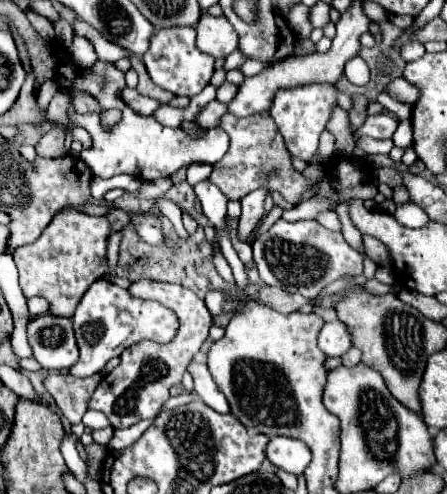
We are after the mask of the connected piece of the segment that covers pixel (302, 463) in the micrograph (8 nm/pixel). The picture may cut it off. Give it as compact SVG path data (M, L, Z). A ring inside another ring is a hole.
M290 437L270 439L265 456L274 467L294 475L302 475L310 463L310 449L302 441Z

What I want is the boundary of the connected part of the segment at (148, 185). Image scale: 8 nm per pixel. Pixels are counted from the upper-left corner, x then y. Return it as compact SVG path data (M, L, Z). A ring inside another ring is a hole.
M169 177L157 179L155 181L143 181L139 188L139 198L155 200L166 194L166 191L172 186L172 180Z

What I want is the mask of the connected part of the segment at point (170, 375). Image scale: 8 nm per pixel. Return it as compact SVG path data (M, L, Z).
M140 279L134 281L128 287L132 297L138 299L150 299L158 301L164 307L172 309L178 315L180 329L170 343L156 343L156 341L138 341L138 345L132 345L130 349L124 349L120 355L120 365L112 369L104 379L100 381L98 389L94 391L90 399L90 409L102 411L114 429L124 429L132 427L134 423L142 419L152 419L158 415L162 405L168 401L168 389L174 383L180 383L186 365L192 361L192 357L198 353L202 347L204 339L208 337L208 329L212 325L210 311L206 309L204 301L196 297L194 291L176 285L176 283L162 283L162 281L152 281L152 279Z

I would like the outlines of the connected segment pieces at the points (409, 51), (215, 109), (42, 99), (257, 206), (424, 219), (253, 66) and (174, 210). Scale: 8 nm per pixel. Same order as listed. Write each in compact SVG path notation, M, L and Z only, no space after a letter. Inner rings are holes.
M414 41L414 43L408 43L408 45L404 45L404 47L402 47L400 55L402 55L402 59L404 59L406 63L410 63L410 61L416 61L416 59L420 59L420 57L424 55L424 45L420 45L418 41Z
M214 99L210 101L210 105L206 105L206 109L202 109L202 113L198 113L198 125L200 127L214 127L214 123L226 113L226 103Z
M48 79L46 83L42 83L40 85L40 89L38 89L38 103L40 103L40 107L42 109L46 109L48 107L48 103L50 103L50 99L54 97L54 93L58 91L58 83L54 81L54 79Z
M254 189L246 197L241 199L241 215L238 221L238 239L248 241L250 233L256 229L260 219L264 217L264 199L270 193L270 189Z
M402 203L402 205L398 205L398 209L396 209L396 213L394 213L394 217L404 225L404 227L424 227L430 219L428 219L428 215L418 207L418 205L414 205L414 203Z
M249 59L244 63L244 65L242 65L242 67L240 67L240 70L242 73L244 73L245 77L250 77L252 75L258 74L264 68L265 65L263 62L255 59Z
M160 201L160 211L174 224L174 229L176 229L176 235L180 239L188 239L188 233L182 225L182 213L180 208L170 201Z

